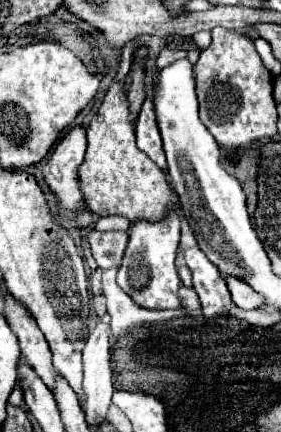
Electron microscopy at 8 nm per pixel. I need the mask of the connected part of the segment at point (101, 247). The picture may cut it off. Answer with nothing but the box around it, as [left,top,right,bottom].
[88,231,128,269]

